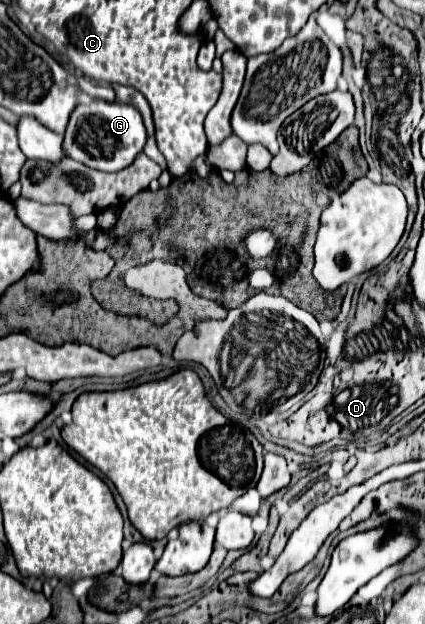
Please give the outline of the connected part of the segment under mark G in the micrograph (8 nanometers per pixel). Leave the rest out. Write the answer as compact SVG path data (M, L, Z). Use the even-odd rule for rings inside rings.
M94 99L90 105L78 105L70 117L64 135L64 147L68 157L84 163L90 169L108 173L128 167L136 159L136 155L144 149L144 143L146 143L146 127L142 123L140 111L132 103L116 103L116 101L108 103L100 99Z

